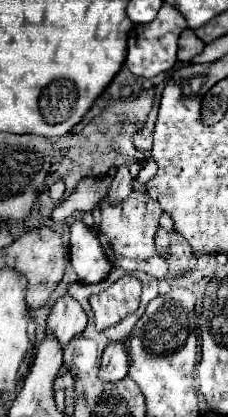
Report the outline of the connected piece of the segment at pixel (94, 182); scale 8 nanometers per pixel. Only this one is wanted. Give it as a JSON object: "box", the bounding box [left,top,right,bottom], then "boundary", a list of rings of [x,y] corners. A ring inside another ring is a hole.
{"box":[51,175,113,223],"boundary":[[[107,175],[103,179],[87,177],[87,179],[79,181],[79,185],[75,187],[75,191],[53,209],[51,219],[55,223],[63,223],[71,215],[77,215],[81,211],[91,211],[107,195],[107,189],[109,189],[111,181],[113,181],[111,175]]]}

